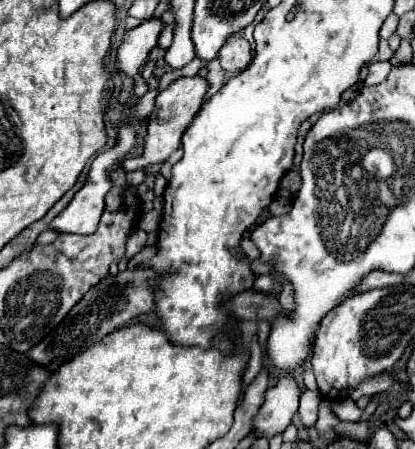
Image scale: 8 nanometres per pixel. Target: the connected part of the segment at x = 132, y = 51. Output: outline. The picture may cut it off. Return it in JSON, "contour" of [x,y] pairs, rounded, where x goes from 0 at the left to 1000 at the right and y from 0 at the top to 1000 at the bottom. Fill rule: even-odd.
{"contour":[[[352,42],[337,60],[304,69],[299,91],[284,109],[284,154],[299,171],[323,171],[337,149],[347,145],[357,118],[381,100],[381,78],[390,69],[390,47],[386,42]]]}

